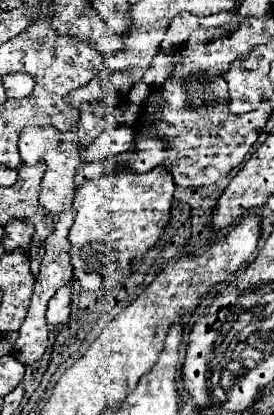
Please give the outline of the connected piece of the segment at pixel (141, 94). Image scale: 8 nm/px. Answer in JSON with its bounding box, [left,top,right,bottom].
[128,83,150,105]

